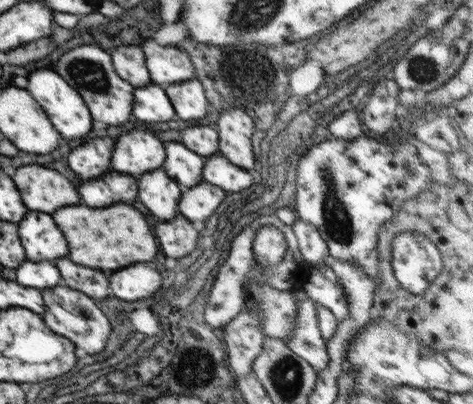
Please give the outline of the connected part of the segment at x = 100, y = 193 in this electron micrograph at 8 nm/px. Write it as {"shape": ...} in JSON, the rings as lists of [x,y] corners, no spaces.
{"shape":[[[109,171],[103,179],[91,179],[77,185],[79,195],[83,195],[83,203],[89,207],[109,207],[113,203],[131,203],[137,197],[137,179]]]}

